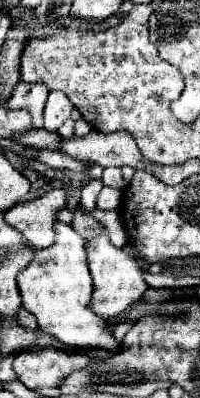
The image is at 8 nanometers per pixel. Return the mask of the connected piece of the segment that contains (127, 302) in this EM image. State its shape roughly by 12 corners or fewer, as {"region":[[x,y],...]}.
{"region":[[102,227],[88,241],[90,309],[104,321],[142,299],[148,285],[130,253]]}

